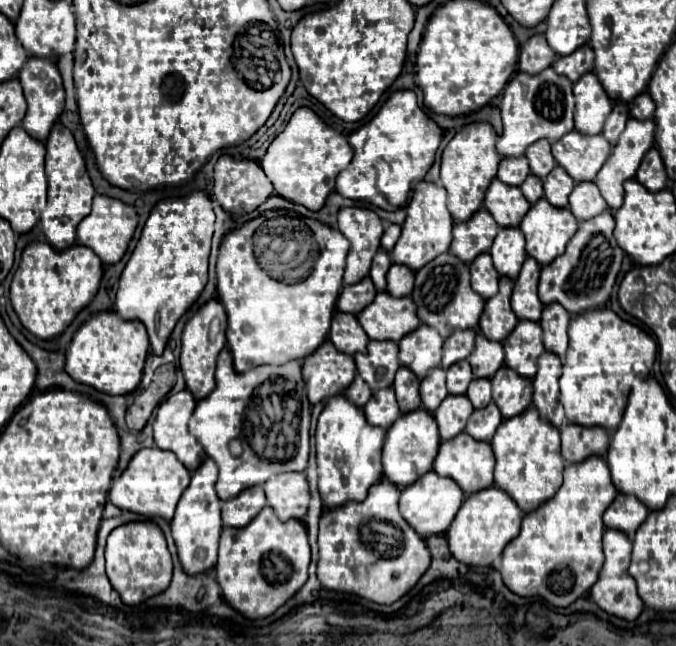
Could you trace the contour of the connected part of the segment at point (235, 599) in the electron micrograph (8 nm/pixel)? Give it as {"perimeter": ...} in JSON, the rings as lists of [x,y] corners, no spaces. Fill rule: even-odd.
{"perimeter":[[[265,506],[247,526],[223,528],[215,572],[229,606],[255,620],[273,614],[305,584],[309,560],[311,552],[305,524],[301,520],[281,522],[275,510]]]}

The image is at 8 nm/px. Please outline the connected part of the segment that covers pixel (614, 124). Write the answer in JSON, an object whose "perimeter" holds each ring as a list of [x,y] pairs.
{"perimeter":[[[617,102],[613,106],[613,112],[607,116],[603,126],[603,136],[611,142],[611,146],[617,144],[619,134],[625,130],[625,124],[629,120],[629,106],[625,102]]]}

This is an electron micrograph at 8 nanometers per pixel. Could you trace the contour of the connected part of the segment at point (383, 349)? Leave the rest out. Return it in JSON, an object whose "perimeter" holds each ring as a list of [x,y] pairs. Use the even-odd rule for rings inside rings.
{"perimeter":[[[371,340],[367,344],[365,354],[355,354],[355,364],[359,376],[371,386],[371,390],[381,390],[389,388],[393,382],[393,376],[399,368],[399,358],[397,358],[397,342],[391,340]]]}

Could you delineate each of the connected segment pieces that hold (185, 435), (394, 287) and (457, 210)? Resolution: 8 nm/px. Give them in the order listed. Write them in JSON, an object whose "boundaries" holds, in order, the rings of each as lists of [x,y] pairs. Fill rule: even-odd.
{"boundaries":[[[[181,390],[161,402],[153,422],[155,444],[161,450],[175,452],[183,466],[191,472],[197,470],[205,460],[203,446],[187,430],[187,422],[195,410],[195,404],[197,402],[193,394],[189,390]]],[[[393,264],[387,272],[387,292],[399,296],[409,296],[413,290],[415,272],[403,264]]],[[[473,122],[463,126],[445,146],[441,156],[441,184],[447,190],[447,208],[455,222],[465,222],[481,208],[487,186],[497,176],[501,156],[495,150],[495,142],[497,134],[489,122]]]]}

